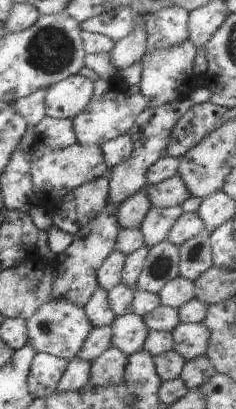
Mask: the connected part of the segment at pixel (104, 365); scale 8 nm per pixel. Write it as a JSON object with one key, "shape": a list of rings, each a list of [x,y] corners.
{"shape":[[[111,346],[100,357],[90,362],[90,381],[92,387],[120,385],[124,381],[124,372],[128,356],[117,347]]]}

